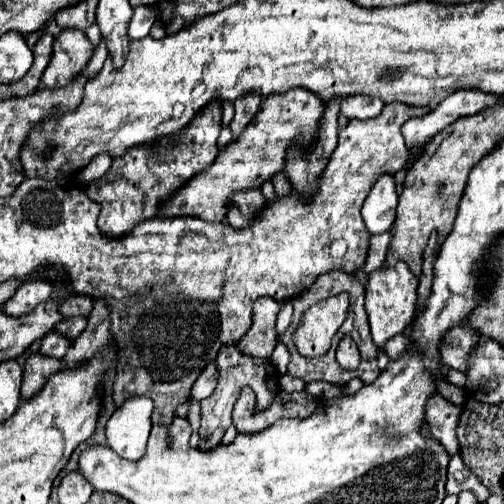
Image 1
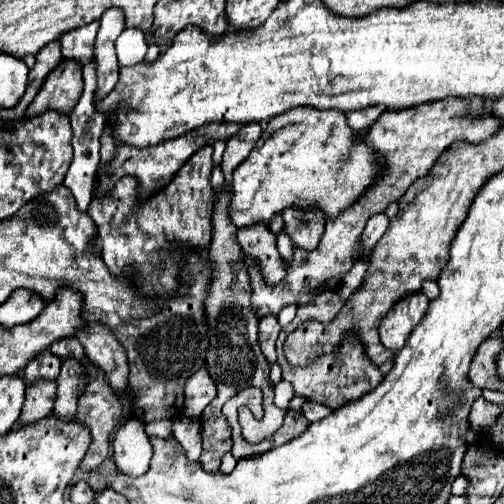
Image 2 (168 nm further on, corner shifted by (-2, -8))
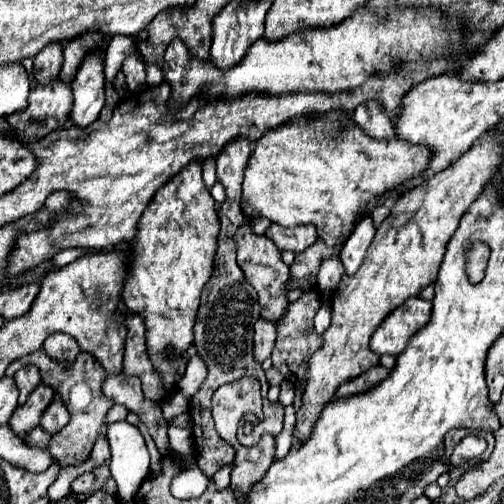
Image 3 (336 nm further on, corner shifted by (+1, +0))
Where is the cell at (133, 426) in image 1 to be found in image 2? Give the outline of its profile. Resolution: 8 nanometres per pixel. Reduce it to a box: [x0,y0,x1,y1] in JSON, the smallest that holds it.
[112,418,153,476]

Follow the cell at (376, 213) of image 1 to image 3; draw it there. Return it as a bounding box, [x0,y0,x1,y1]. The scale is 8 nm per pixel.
[339,216,375,275]

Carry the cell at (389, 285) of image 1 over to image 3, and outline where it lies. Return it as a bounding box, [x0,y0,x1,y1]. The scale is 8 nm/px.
[371,298,431,356]

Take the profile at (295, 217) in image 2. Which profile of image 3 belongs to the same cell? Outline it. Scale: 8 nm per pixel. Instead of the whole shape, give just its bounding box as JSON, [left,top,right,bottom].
[265,224,317,254]

